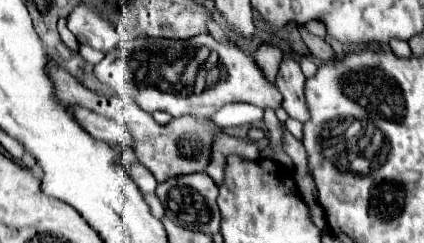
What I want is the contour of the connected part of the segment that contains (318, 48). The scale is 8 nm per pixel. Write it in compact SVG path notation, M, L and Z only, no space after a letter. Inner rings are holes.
M296 24L296 26L298 26L298 32L300 32L304 44L306 44L308 50L312 52L312 56L316 56L316 58L320 58L320 60L330 60L330 58L334 56L334 50L326 44L324 38L310 34L310 32L304 28L304 24Z

